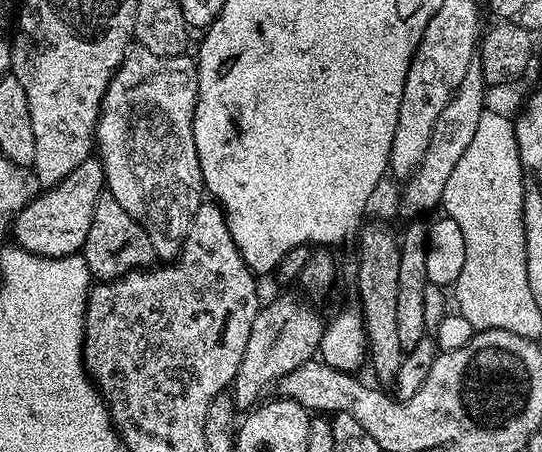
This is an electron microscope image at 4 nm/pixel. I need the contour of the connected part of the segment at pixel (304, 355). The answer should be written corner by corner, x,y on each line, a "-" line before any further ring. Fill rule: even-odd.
289,299
266,302
251,325
251,337
247,337
247,353
239,365
239,373
233,378
231,394
234,403
241,409
252,409
266,398
265,390
276,384
282,375
299,369
307,360
318,354
321,335
326,324
313,316
305,303
292,303

